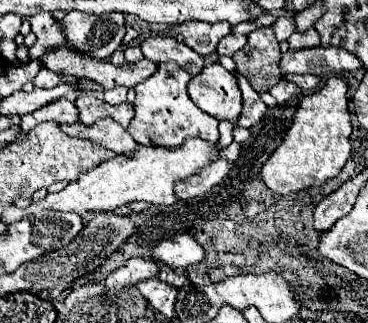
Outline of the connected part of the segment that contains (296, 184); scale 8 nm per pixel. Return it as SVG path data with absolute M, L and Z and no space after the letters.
M330 77L320 91L302 97L300 109L294 115L292 127L284 135L284 141L260 169L260 177L268 189L278 195L290 195L308 187L320 187L324 181L338 177L350 157L352 147L352 123L346 91L348 87L342 79Z

